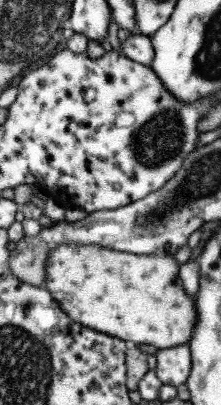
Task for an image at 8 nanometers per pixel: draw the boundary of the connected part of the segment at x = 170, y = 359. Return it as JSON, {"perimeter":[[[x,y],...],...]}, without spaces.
{"perimeter":[[[188,344],[158,350],[156,355],[158,365],[155,373],[163,384],[177,389],[186,383],[191,373],[191,351]]]}

